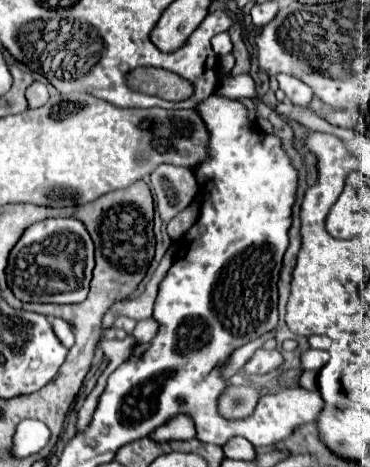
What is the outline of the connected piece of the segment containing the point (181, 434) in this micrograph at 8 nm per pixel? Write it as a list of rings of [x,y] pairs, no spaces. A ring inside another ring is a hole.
[[[174,416],[172,420],[168,420],[166,424],[162,424],[162,428],[156,428],[150,438],[156,442],[168,442],[168,440],[190,440],[196,436],[196,428],[194,428],[194,420],[190,422],[190,418],[184,416]]]

